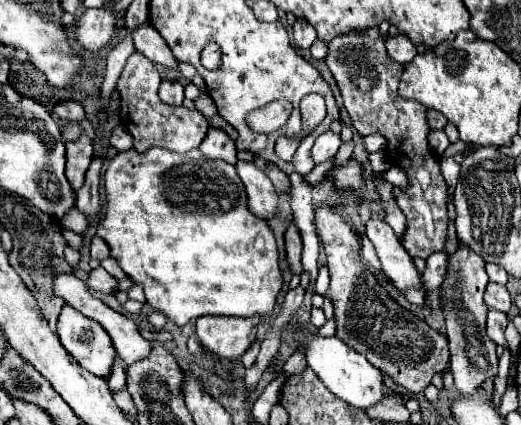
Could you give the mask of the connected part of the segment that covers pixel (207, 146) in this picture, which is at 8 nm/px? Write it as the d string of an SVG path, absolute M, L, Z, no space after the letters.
M209 128L205 140L201 142L199 150L209 158L219 158L229 164L237 162L237 148L235 142L221 130L221 128Z

